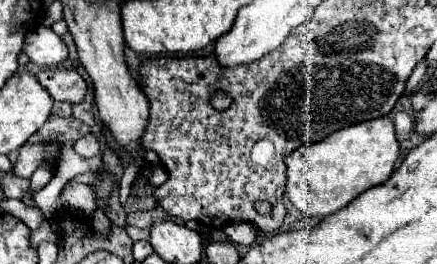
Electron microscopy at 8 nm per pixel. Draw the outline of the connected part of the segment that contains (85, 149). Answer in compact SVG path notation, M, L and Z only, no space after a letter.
M88 133L88 135L82 135L82 137L74 143L74 149L76 149L82 157L92 157L92 155L100 153L100 143L98 143L98 139L94 137L94 133Z

